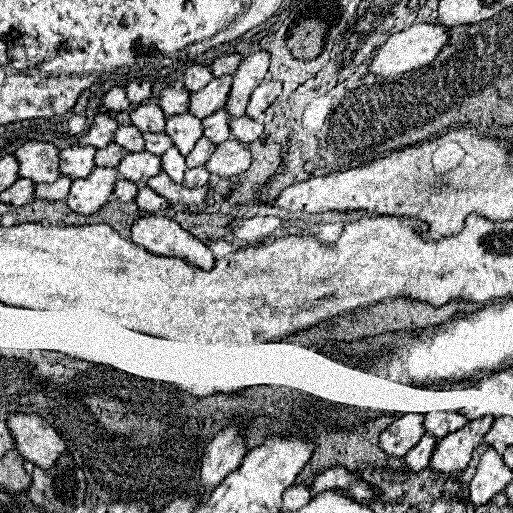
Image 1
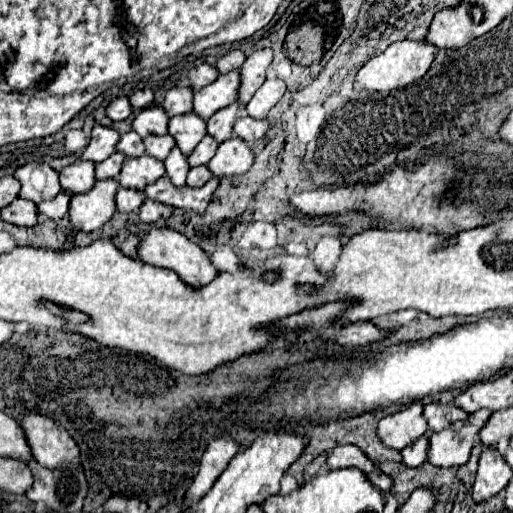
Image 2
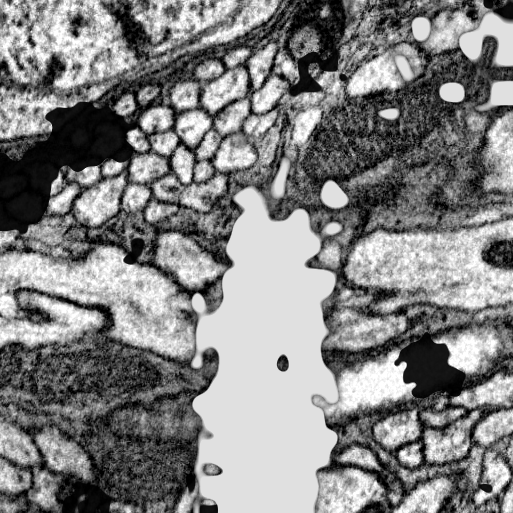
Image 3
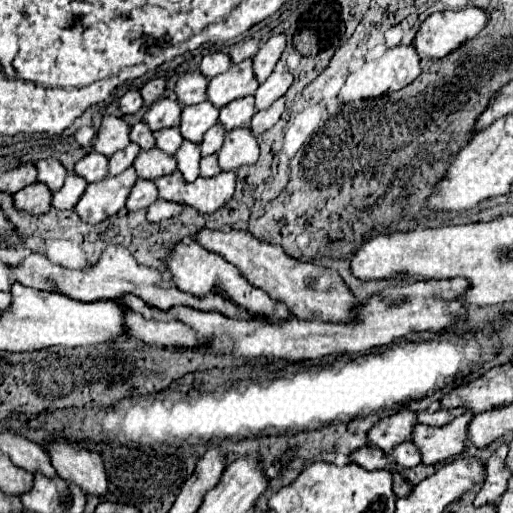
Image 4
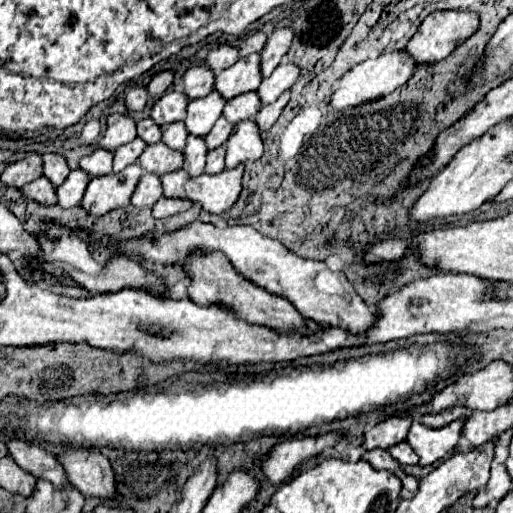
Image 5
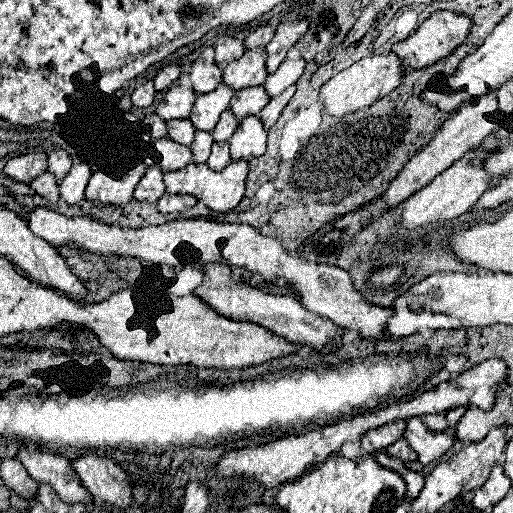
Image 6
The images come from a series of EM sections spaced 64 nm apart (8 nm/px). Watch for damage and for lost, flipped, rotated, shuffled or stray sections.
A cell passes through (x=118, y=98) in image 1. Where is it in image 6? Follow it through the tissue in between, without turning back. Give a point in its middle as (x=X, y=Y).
(x=143, y=97)

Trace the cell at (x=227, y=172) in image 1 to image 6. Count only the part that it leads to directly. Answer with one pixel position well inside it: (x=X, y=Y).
(x=250, y=142)

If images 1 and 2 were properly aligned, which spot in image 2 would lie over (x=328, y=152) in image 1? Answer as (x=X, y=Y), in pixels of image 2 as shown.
(x=325, y=162)

